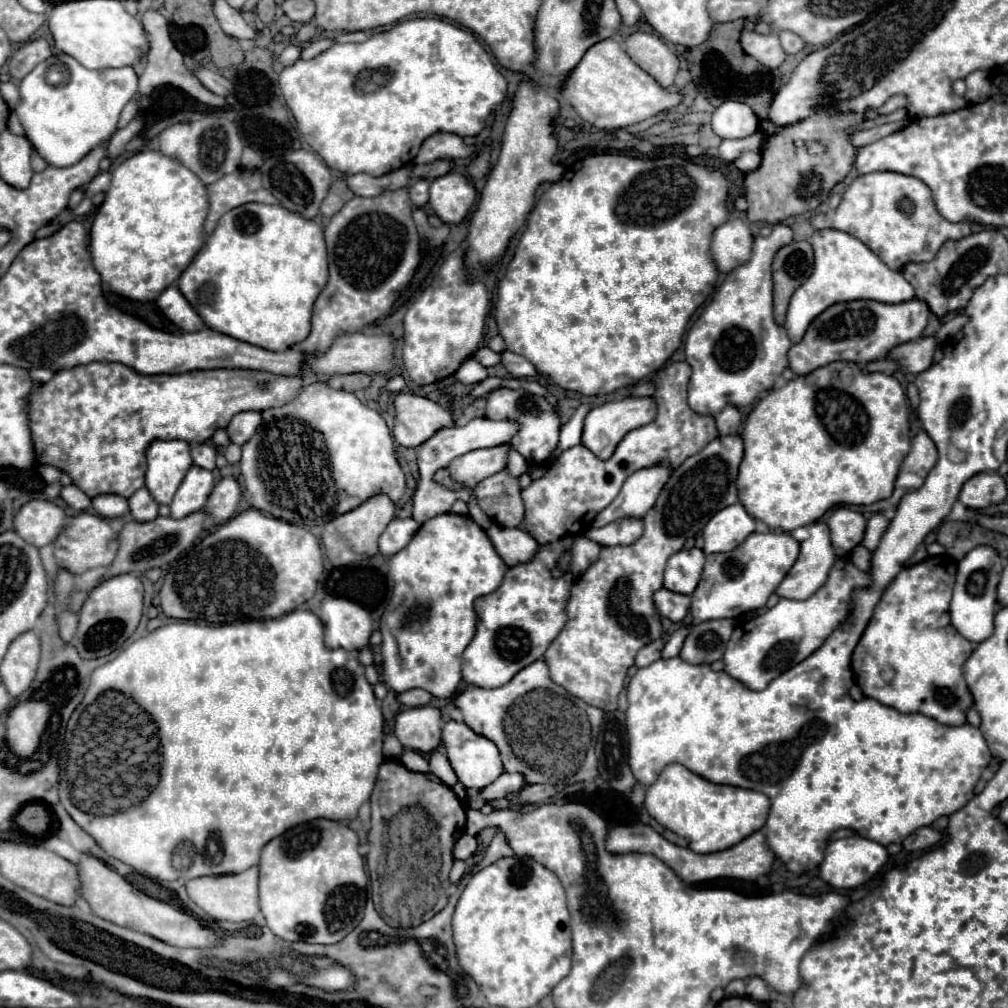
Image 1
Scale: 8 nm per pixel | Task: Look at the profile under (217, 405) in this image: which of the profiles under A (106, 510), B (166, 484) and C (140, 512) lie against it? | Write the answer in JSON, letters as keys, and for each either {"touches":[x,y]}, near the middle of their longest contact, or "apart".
{"A":{"touches":[111,493]},"B":{"touches":[148,446]},"C":{"touches":[136,490]}}

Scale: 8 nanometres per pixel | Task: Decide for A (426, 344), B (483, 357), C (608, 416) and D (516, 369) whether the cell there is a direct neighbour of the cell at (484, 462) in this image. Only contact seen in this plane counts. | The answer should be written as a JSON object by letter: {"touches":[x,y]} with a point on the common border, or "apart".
{"A":"apart","B":"apart","C":"apart","D":"apart"}

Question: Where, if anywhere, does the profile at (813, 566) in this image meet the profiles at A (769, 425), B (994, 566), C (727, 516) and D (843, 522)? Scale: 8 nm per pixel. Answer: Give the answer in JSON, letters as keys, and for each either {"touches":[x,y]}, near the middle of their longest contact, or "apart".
{"A":{"touches":[813,522]},"B":"apart","C":"apart","D":{"touches":[830,535]}}

